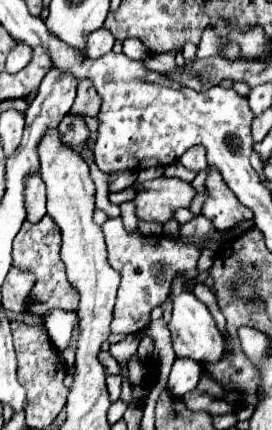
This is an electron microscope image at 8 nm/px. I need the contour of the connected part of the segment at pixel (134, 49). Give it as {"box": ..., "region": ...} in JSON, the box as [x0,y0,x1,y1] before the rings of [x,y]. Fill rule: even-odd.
{"box":[124,39,146,59],"region":[[[126,39],[124,41],[124,53],[130,59],[144,59],[146,57],[146,47],[142,45],[140,39]]]}

